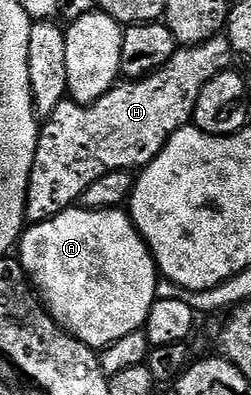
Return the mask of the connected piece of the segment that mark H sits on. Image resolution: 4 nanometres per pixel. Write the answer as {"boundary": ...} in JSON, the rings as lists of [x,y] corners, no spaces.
{"boundary":[[[220,34],[193,48],[180,47],[171,63],[142,80],[116,83],[93,104],[79,104],[70,98],[63,100],[39,129],[37,154],[27,187],[26,219],[31,224],[40,224],[66,208],[76,207],[85,190],[97,178],[105,178],[105,174],[146,168],[177,130],[192,123],[201,90],[217,74],[228,71],[234,60],[231,41]]]}

